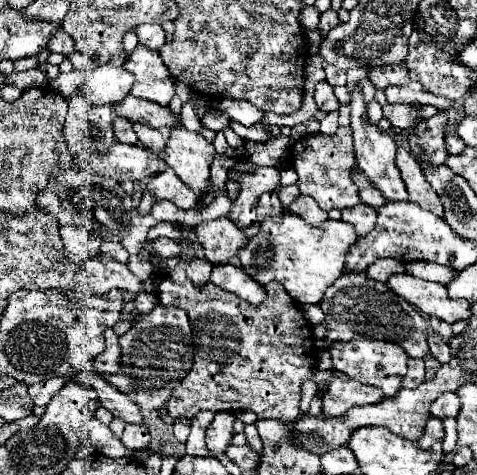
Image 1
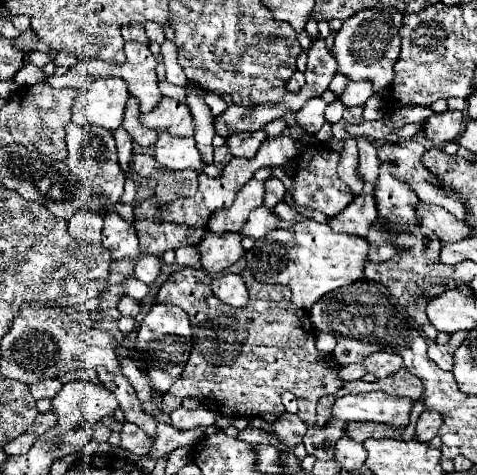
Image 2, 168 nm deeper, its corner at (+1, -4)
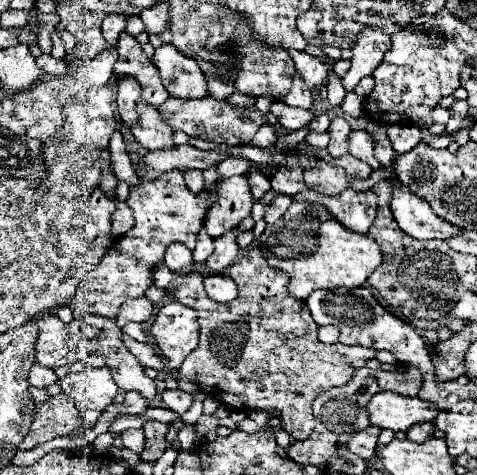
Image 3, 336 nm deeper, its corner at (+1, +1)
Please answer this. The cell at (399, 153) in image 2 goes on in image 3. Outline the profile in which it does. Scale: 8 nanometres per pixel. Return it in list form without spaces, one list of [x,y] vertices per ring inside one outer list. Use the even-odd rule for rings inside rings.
[[[357,130],[349,136],[349,152],[367,162],[371,168],[381,168],[381,164],[377,162],[377,156],[375,156],[375,144],[373,144],[373,138],[369,136],[369,132],[365,130]]]

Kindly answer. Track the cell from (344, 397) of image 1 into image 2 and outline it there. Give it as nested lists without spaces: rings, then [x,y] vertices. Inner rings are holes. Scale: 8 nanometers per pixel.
[[[385,391],[345,395],[341,397],[333,413],[341,421],[373,421],[383,423],[389,429],[403,429],[409,425],[409,415],[413,409],[413,399],[387,395]]]

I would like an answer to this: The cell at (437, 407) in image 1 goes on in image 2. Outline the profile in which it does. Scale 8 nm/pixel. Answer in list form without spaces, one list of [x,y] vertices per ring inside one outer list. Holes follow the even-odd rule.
[[[423,411],[419,415],[419,421],[417,421],[417,441],[421,443],[429,443],[441,429],[441,415],[439,413],[429,413],[429,411]]]

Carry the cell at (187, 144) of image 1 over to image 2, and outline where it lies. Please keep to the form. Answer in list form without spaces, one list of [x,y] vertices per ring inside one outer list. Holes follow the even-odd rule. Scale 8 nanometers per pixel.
[[[159,131],[153,149],[155,149],[155,159],[167,169],[201,171],[205,167],[193,137],[175,137],[171,133]]]

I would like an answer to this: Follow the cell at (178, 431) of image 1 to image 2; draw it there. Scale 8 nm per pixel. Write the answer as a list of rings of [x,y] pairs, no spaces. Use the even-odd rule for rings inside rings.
[[[177,407],[169,413],[169,417],[177,429],[193,429],[201,425],[201,419],[215,419],[215,413],[207,407],[199,407],[199,409]]]

